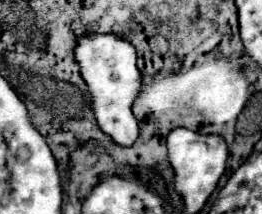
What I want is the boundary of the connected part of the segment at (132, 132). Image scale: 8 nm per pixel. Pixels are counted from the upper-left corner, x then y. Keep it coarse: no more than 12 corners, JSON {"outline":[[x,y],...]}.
{"outline":[[111,33],[75,49],[99,129],[131,147],[137,49]]}

